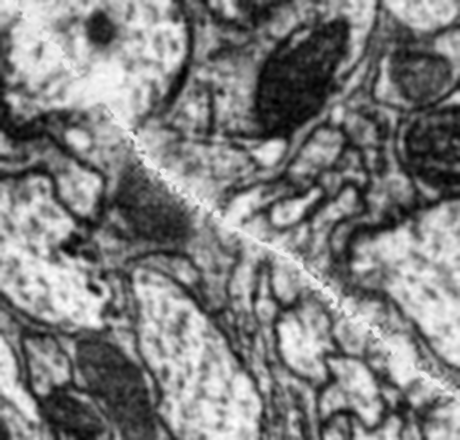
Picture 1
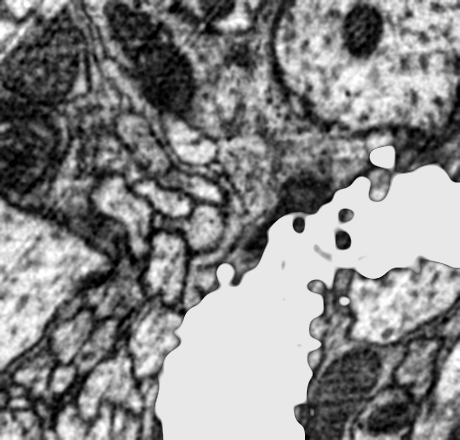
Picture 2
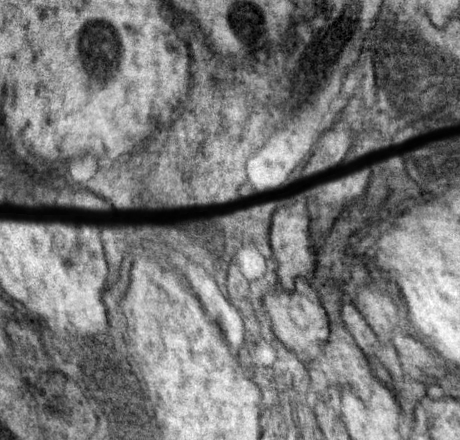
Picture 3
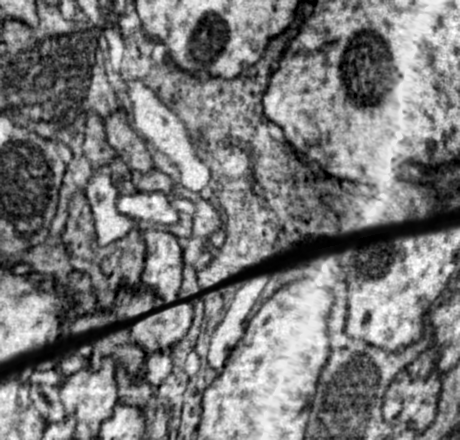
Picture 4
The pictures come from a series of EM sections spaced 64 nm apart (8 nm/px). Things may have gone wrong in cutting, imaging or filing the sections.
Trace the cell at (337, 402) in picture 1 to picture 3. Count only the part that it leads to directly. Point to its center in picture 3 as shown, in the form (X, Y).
(340, 362)

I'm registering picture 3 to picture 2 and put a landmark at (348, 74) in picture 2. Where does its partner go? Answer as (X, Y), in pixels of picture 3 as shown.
(113, 88)

